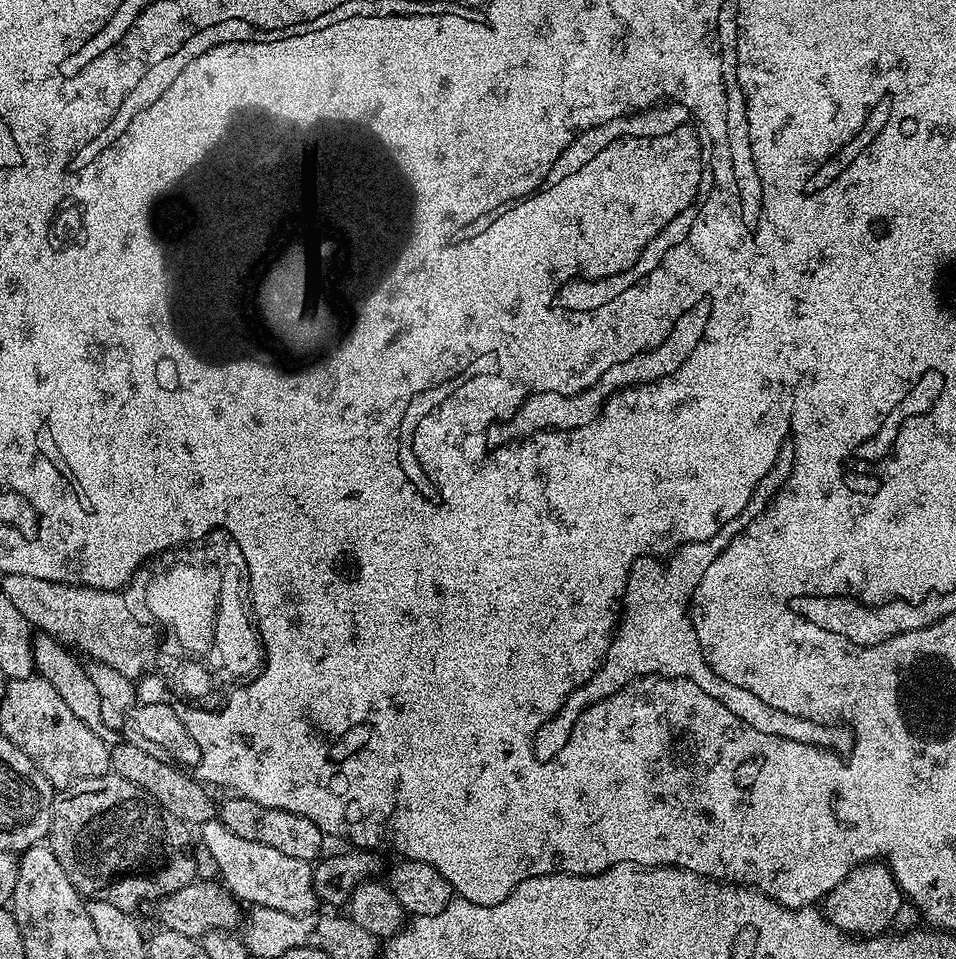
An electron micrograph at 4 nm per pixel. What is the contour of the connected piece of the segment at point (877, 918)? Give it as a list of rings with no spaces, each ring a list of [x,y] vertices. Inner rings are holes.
[[[865,862],[858,870],[849,871],[847,877],[839,883],[833,892],[829,892],[822,901],[822,911],[828,921],[845,934],[859,934],[867,938],[885,931],[884,928],[900,912],[902,893],[896,880],[883,863]]]

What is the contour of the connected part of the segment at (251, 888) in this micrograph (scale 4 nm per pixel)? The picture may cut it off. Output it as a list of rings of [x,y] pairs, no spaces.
[[[218,818],[207,820],[204,824],[199,825],[198,840],[199,843],[206,846],[206,850],[210,850],[210,854],[218,862],[220,880],[237,901],[258,908],[282,910],[286,914],[295,916],[317,911],[318,901],[312,889],[313,865],[309,861],[302,858],[290,858],[286,854],[272,849],[271,846],[262,846],[262,842],[250,842],[250,838],[238,838],[238,834],[230,834],[228,827]]]

